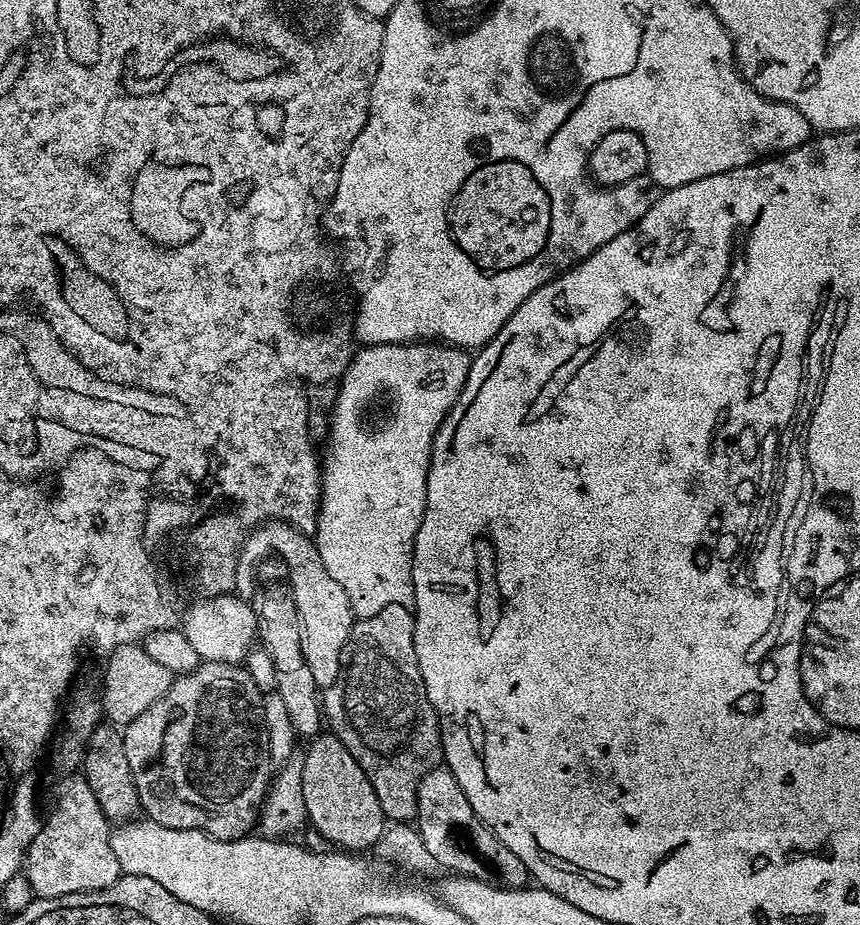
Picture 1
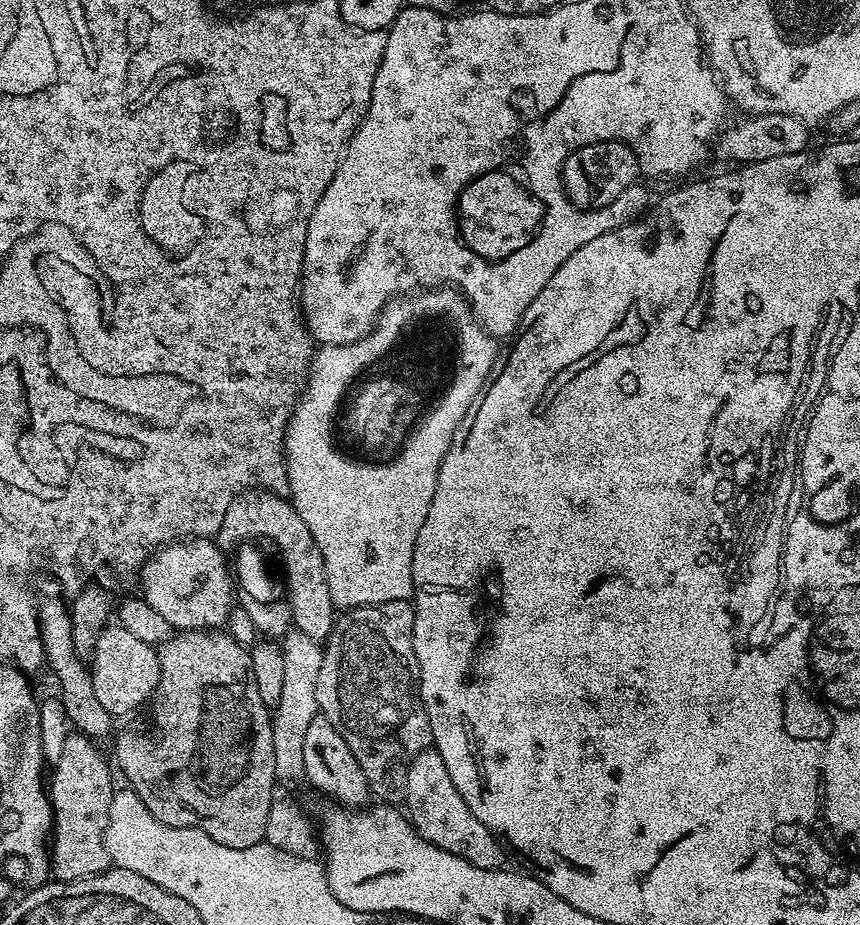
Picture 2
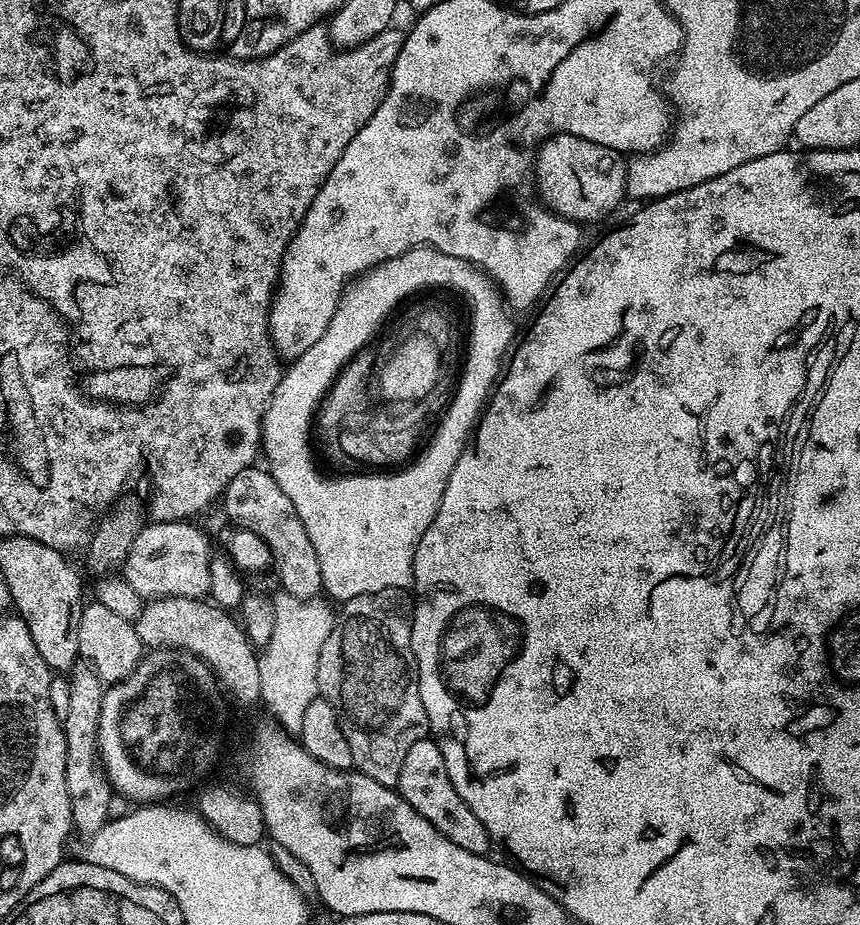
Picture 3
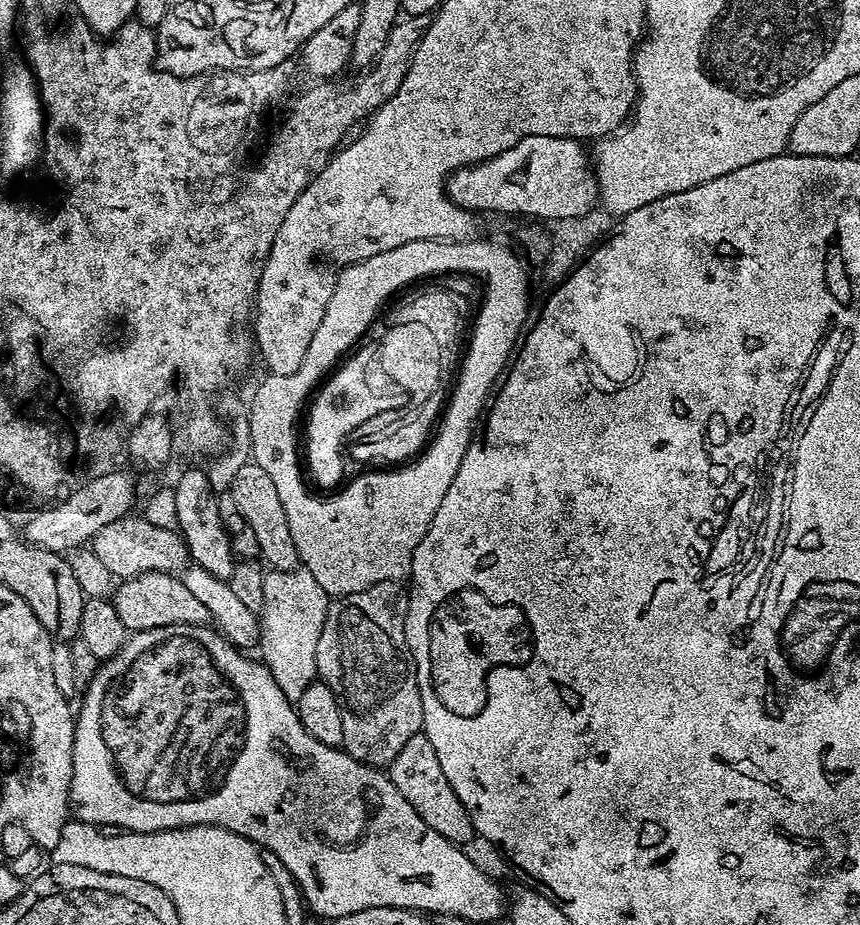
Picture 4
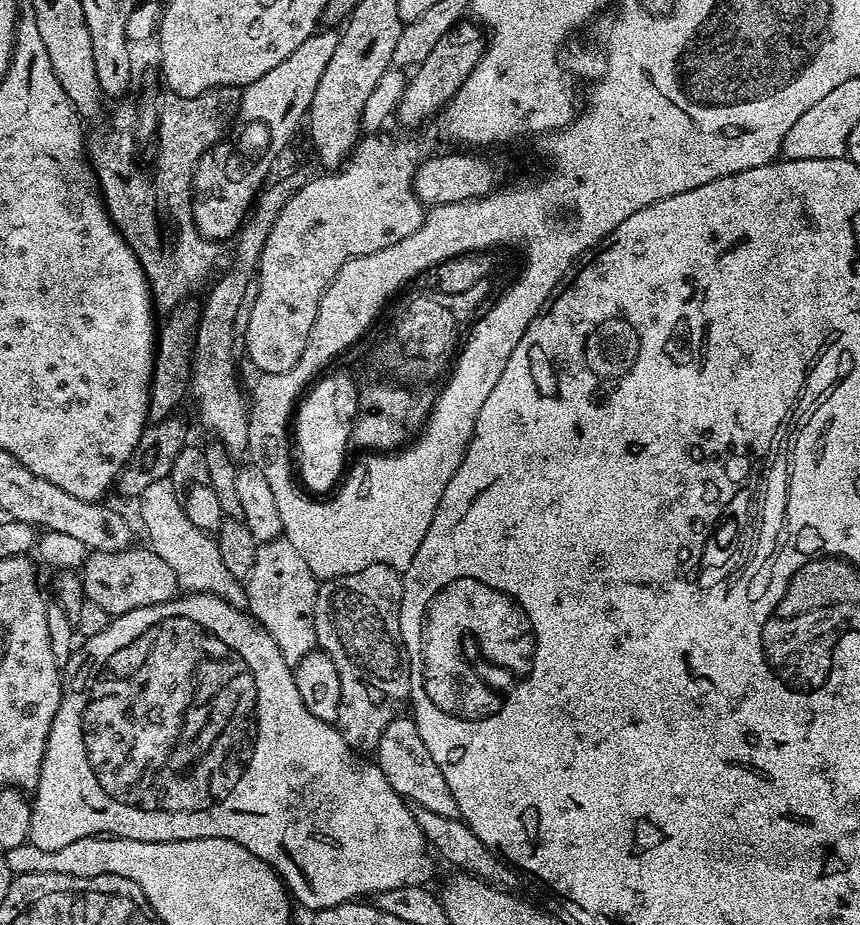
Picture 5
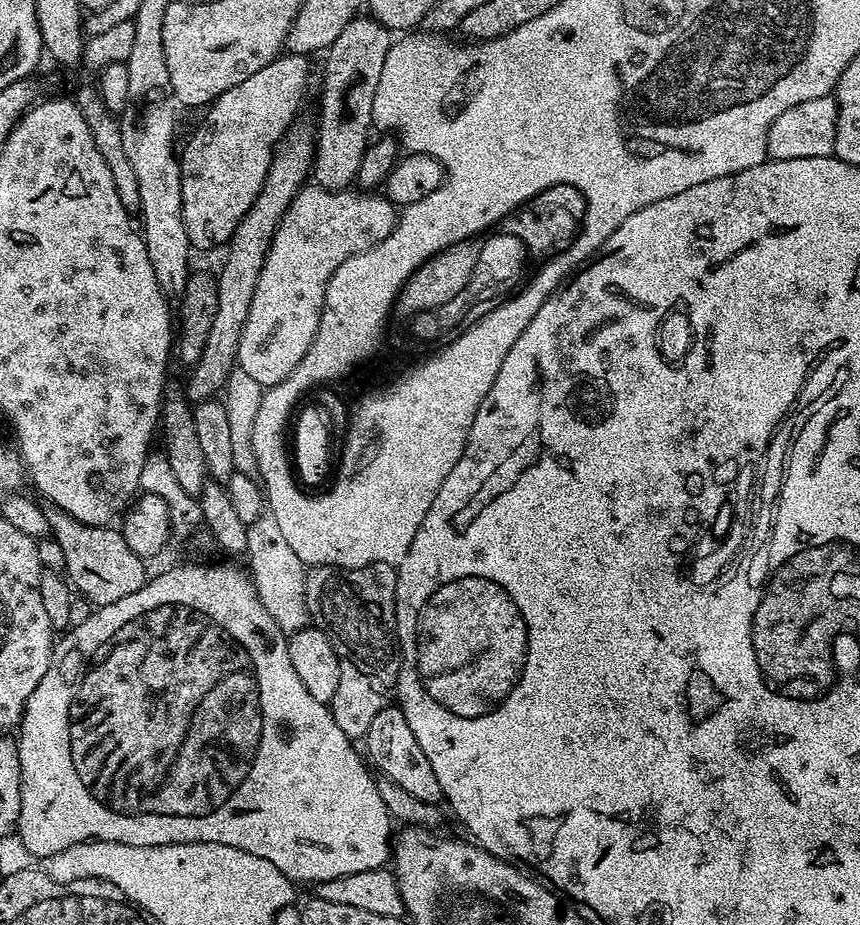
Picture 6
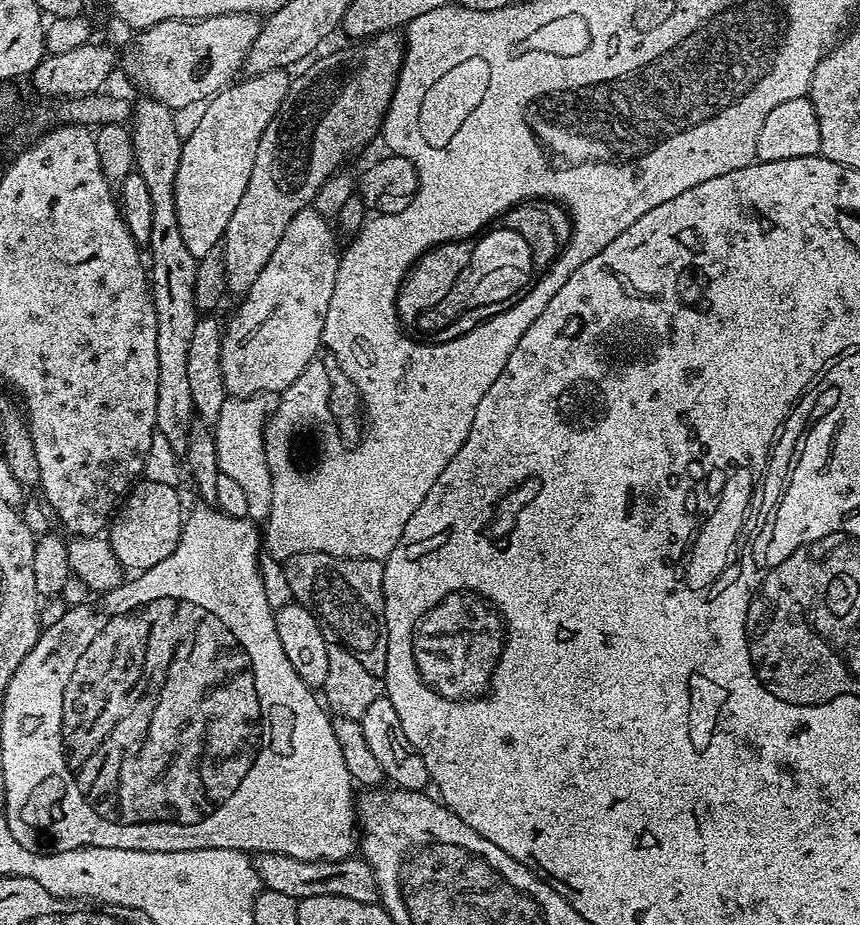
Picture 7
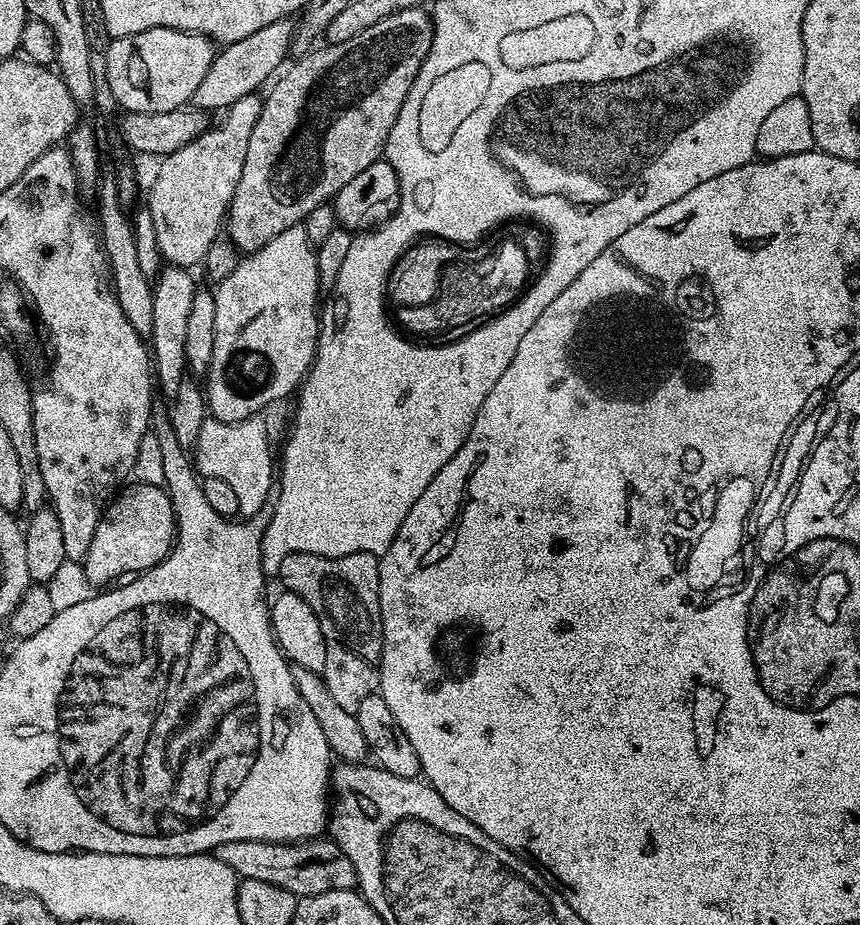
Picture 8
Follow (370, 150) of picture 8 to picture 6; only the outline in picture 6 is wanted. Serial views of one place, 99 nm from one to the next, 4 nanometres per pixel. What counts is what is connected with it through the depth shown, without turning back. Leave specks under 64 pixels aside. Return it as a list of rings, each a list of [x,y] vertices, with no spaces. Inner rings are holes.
[[[293,122],[278,141],[262,190],[258,198],[254,198],[254,206],[250,206],[242,222],[238,222],[238,230],[234,230],[231,240],[226,245],[226,251],[223,253],[224,265],[216,276],[218,314],[214,314],[214,322],[210,326],[210,335],[206,337],[202,358],[197,364],[191,365],[192,377],[188,380],[188,392],[186,391],[189,401],[199,402],[215,397],[223,389],[232,369],[237,367],[238,342],[242,342],[242,330],[250,314],[250,302],[254,302],[254,290],[258,286],[258,278],[262,274],[264,259],[272,245],[276,227],[279,226],[280,219],[286,214],[288,207],[292,205],[292,199],[305,187],[310,176],[312,157],[316,151],[316,129],[311,123],[300,123]]]

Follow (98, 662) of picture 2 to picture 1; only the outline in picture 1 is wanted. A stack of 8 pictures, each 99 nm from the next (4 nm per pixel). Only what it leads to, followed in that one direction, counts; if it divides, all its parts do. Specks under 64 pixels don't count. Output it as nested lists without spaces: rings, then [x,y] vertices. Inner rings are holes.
[[[139,643],[123,644],[107,657],[108,665],[104,668],[104,684],[102,680],[102,712],[111,723],[123,726],[134,722],[138,714],[150,710],[154,702],[158,702],[170,690],[174,673],[156,662],[147,654]]]

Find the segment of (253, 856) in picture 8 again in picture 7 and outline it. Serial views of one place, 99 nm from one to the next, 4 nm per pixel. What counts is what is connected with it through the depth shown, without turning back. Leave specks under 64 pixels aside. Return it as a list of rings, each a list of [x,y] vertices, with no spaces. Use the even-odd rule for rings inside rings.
[[[261,852],[255,857],[256,873],[261,885],[267,890],[278,890],[278,894],[290,894],[290,898],[302,901],[319,896],[354,898],[354,902],[380,904],[378,878],[372,867],[362,858],[346,860],[302,860],[290,858],[290,854]]]

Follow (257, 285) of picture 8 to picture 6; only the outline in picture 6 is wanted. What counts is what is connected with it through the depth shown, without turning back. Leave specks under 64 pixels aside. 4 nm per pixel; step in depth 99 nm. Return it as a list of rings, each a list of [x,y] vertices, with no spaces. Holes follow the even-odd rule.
[[[305,186],[292,199],[292,205],[276,227],[272,245],[264,259],[262,274],[258,278],[258,286],[254,290],[254,302],[250,302],[250,314],[242,330],[242,342],[238,342],[236,363],[242,370],[246,370],[246,374],[254,377],[254,382],[271,386],[291,374],[294,366],[302,362],[306,350],[310,350],[310,342],[314,342],[314,334],[322,318],[326,290],[334,270],[338,270],[346,258],[370,250],[394,230],[398,219],[397,205],[387,195],[376,195],[371,191],[330,192],[319,186]]]

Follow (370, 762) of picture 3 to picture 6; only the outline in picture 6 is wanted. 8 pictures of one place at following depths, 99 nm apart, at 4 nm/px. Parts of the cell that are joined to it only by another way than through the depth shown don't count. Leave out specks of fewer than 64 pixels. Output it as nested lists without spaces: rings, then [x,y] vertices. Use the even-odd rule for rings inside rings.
[[[386,562],[361,568],[332,568],[329,564],[307,569],[306,606],[311,623],[330,638],[338,654],[338,694],[331,702],[332,717],[342,734],[367,737],[370,722],[393,703],[400,673],[396,639],[396,568]]]

